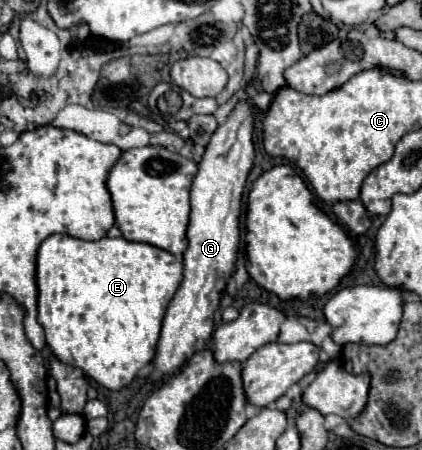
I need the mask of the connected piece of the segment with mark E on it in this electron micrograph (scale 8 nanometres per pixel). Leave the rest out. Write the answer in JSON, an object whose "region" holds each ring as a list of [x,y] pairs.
{"region":[[[50,235],[48,239],[42,241],[37,252],[36,262],[36,282],[38,287],[38,322],[44,327],[44,333],[46,333],[46,343],[50,347],[50,351],[62,361],[62,363],[68,363],[72,367],[80,367],[90,379],[94,379],[96,383],[100,383],[102,387],[108,387],[108,389],[122,389],[126,387],[134,377],[136,373],[154,359],[154,351],[156,351],[156,343],[158,343],[158,337],[160,337],[160,327],[162,327],[162,319],[164,319],[164,313],[166,313],[166,307],[170,303],[170,299],[174,297],[178,285],[182,281],[182,261],[176,259],[172,253],[164,251],[164,249],[158,249],[154,245],[148,245],[148,243],[134,243],[134,241],[126,241],[124,237],[118,237],[118,239],[110,239],[110,237],[102,237],[98,241],[84,241],[84,239],[76,239],[76,237],[70,237],[70,235]]]}

